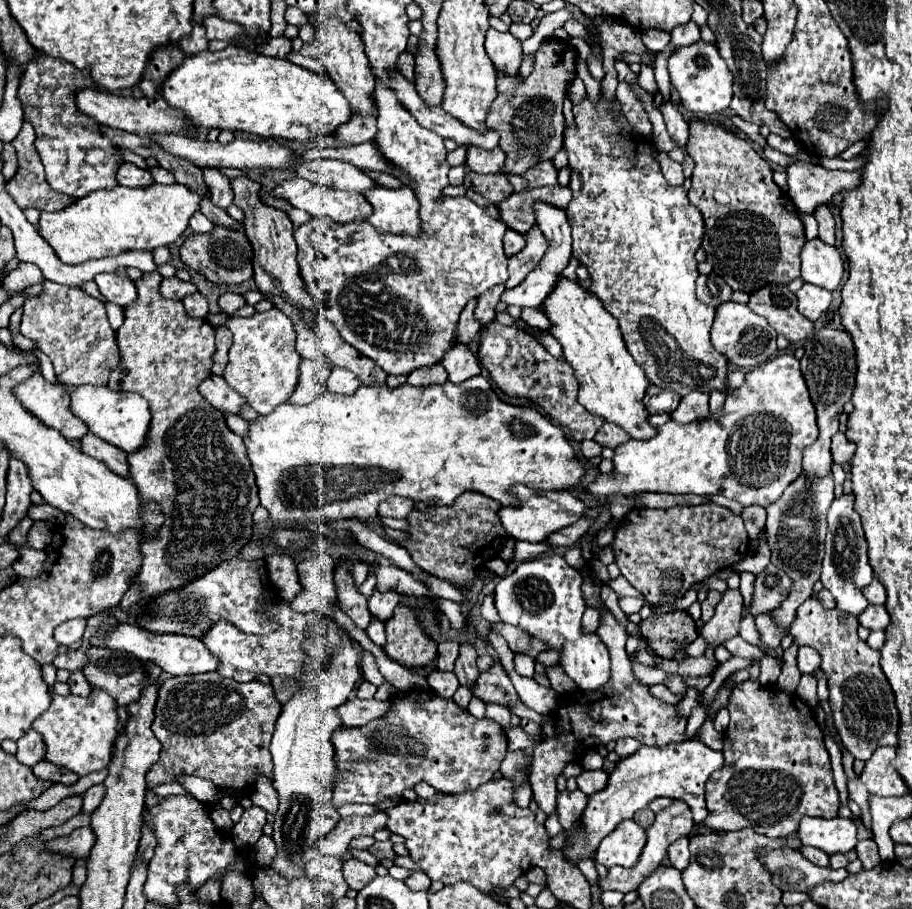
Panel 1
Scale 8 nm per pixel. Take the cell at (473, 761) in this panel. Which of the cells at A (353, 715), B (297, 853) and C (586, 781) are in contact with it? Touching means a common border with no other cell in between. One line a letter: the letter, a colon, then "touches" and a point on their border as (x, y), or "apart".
A: touches (372, 720)
B: touches (335, 766)
C: apart

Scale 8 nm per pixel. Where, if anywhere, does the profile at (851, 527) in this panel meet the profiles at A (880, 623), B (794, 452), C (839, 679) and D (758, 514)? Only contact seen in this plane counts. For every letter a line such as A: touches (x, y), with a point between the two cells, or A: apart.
A: touches (862, 610)
B: apart
C: touches (845, 612)
D: apart

